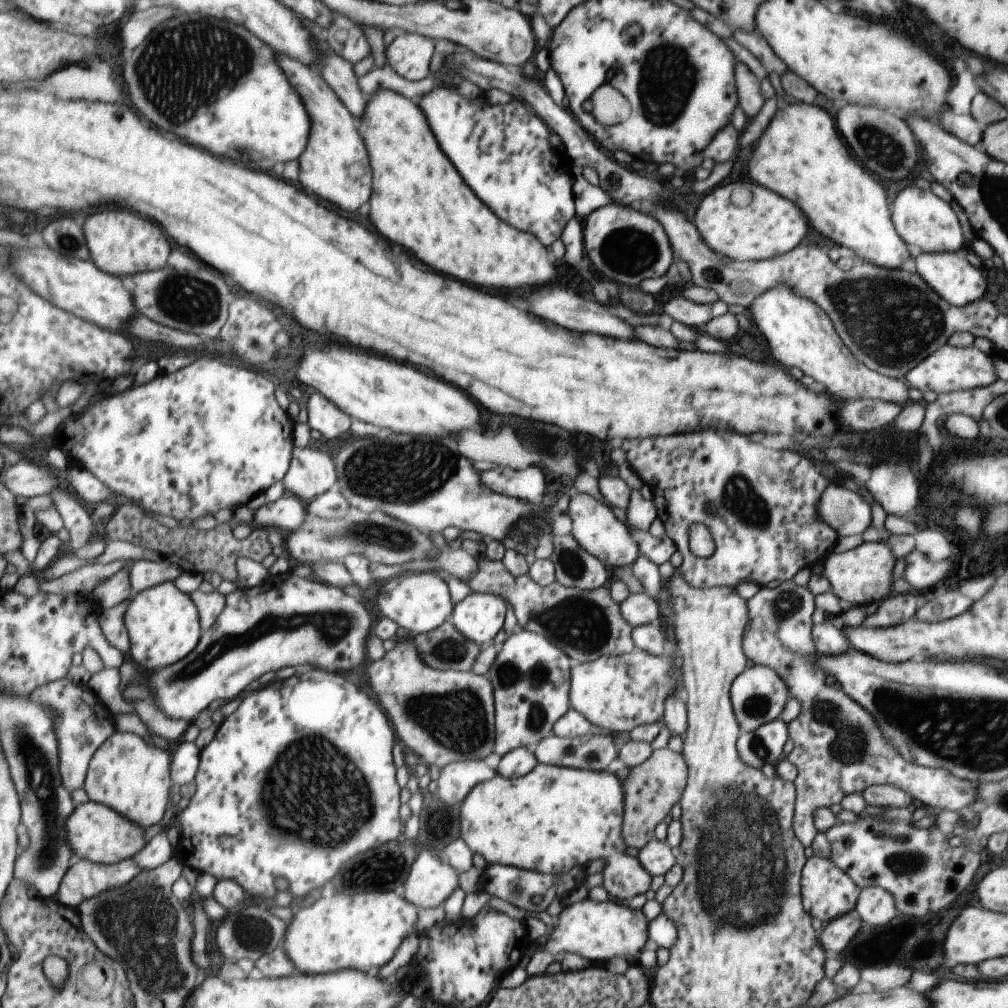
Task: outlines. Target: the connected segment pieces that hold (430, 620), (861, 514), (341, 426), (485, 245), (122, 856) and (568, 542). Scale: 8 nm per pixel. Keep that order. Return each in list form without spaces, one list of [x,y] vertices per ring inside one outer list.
[[[432,571],[424,574],[410,576],[409,573],[402,573],[392,578],[377,594],[377,600],[373,604],[380,614],[393,620],[399,628],[406,630],[412,635],[424,634],[436,631],[442,622],[452,614],[452,600],[450,600],[449,586],[446,582],[432,574]]]
[[[829,482],[818,504],[818,520],[829,524],[830,528],[837,530],[842,537],[862,534],[872,524],[871,504],[856,492]]]
[[[320,391],[310,395],[308,415],[309,426],[319,430],[324,440],[345,438],[346,432],[350,430],[351,416]]]
[[[378,88],[367,96],[369,104],[362,120],[366,144],[370,144],[370,164],[374,164],[374,200],[370,200],[370,220],[384,238],[410,250],[418,260],[436,272],[478,284],[482,288],[540,288],[550,284],[558,270],[548,258],[548,250],[528,232],[520,232],[502,222],[478,196],[464,184],[452,162],[440,150],[430,132],[425,112],[416,100]]]
[[[90,800],[77,806],[69,822],[70,844],[77,859],[88,859],[97,863],[118,864],[123,860],[135,859],[144,852],[146,828],[104,803]]]
[[[572,535],[553,538],[551,560],[556,569],[556,581],[570,588],[594,590],[608,582],[608,570],[598,557],[592,556]]]

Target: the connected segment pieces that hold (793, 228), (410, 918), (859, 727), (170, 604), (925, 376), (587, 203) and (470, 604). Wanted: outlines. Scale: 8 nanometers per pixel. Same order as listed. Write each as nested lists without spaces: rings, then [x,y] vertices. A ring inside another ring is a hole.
[[[740,182],[712,190],[698,204],[694,224],[714,252],[733,261],[759,261],[785,255],[798,246],[808,232],[806,218],[790,200],[754,182],[744,182],[744,194]],[[730,196],[748,196],[748,206],[736,206]]]
[[[336,892],[331,897],[316,896],[296,913],[286,934],[286,954],[304,974],[328,974],[341,970],[370,970],[390,962],[396,948],[416,928],[416,905],[396,892]]]
[[[792,579],[784,581],[776,588],[760,587],[760,590],[748,600],[750,623],[744,640],[745,655],[755,665],[764,664],[775,669],[785,680],[791,690],[790,697],[796,698],[802,704],[799,716],[789,722],[789,739],[794,743],[794,749],[786,757],[795,771],[793,783],[797,784],[797,811],[794,812],[794,832],[803,845],[812,846],[817,836],[814,814],[821,808],[830,808],[841,804],[842,797],[848,794],[861,794],[874,785],[898,786],[900,790],[912,794],[923,802],[931,812],[940,810],[956,810],[970,807],[978,798],[978,790],[969,780],[954,776],[944,768],[932,768],[913,761],[908,761],[901,755],[892,741],[882,732],[877,718],[861,704],[849,697],[841,685],[826,684],[826,672],[816,666],[817,645],[814,644],[812,630],[812,612],[814,612],[814,596],[808,587],[802,588],[794,584]]]
[[[176,582],[159,584],[135,595],[130,610],[126,612],[126,624],[131,638],[129,659],[153,672],[181,663],[197,650],[204,635],[197,601],[191,594],[182,592]]]
[[[945,344],[928,359],[922,360],[914,367],[905,379],[911,388],[918,388],[920,392],[936,392],[938,395],[949,394],[954,391],[974,390],[990,386],[998,380],[997,366],[992,366],[992,360],[982,354],[974,345],[958,348]]]
[[[576,168],[572,172],[574,172],[574,184],[572,184],[574,188],[572,190],[576,194],[576,210],[578,210],[578,216],[585,219],[596,208],[602,208],[602,206],[611,203],[612,198],[608,198],[602,188],[586,182],[586,178],[582,176],[582,168]]]
[[[492,593],[468,594],[458,602],[451,620],[471,641],[487,646],[504,626],[506,604],[500,596]]]

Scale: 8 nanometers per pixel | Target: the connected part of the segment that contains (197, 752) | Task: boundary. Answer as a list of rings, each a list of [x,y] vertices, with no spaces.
[[[184,741],[174,757],[174,784],[183,786],[197,779],[203,750],[196,742]]]

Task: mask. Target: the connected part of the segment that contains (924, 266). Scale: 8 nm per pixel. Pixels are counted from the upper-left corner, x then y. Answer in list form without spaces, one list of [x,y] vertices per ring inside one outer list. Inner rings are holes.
[[[964,250],[958,252],[942,252],[942,254],[922,253],[915,255],[916,274],[926,281],[926,284],[933,288],[933,291],[944,298],[948,304],[958,306],[966,306],[976,302],[978,298],[982,298],[982,294],[986,292],[986,282],[980,270],[976,270],[968,260]]]

